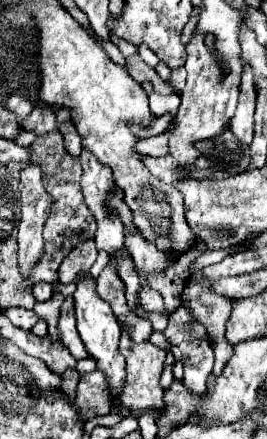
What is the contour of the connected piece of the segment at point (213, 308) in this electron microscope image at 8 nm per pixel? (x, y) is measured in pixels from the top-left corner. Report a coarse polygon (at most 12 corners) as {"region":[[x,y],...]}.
{"region":[[195,273],[183,293],[213,339],[215,369],[207,381],[213,387],[233,345],[225,341],[231,301],[195,283]]}

